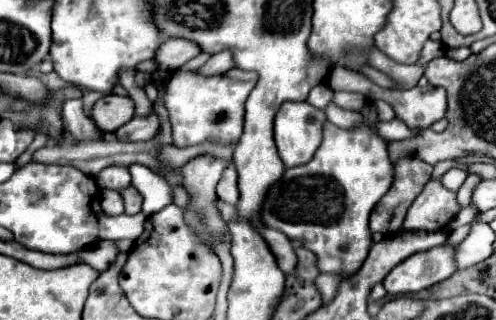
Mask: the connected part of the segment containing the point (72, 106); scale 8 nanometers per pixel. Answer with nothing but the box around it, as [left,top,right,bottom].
[62,99,102,141]

